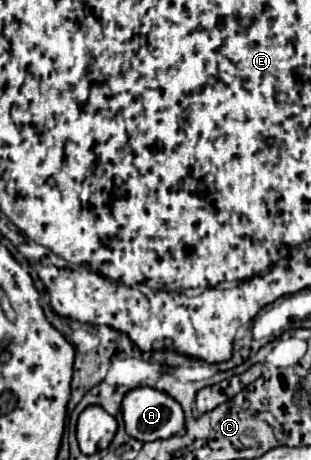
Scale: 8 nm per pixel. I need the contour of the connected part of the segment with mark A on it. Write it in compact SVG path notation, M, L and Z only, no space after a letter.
M149 386L133 388L123 398L123 420L125 430L129 436L141 440L141 442L153 442L153 440L165 440L181 432L183 428L183 408L177 400L173 400L169 394L159 392Z

